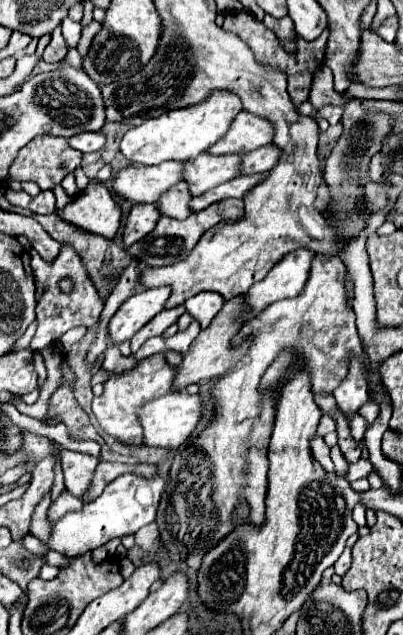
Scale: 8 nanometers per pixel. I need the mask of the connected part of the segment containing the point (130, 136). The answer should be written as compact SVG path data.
M213 90L199 104L167 110L157 118L147 118L141 126L129 128L121 140L121 152L127 160L143 166L161 164L165 160L193 160L227 134L229 126L233 124L239 112L243 112L243 104L235 92Z

